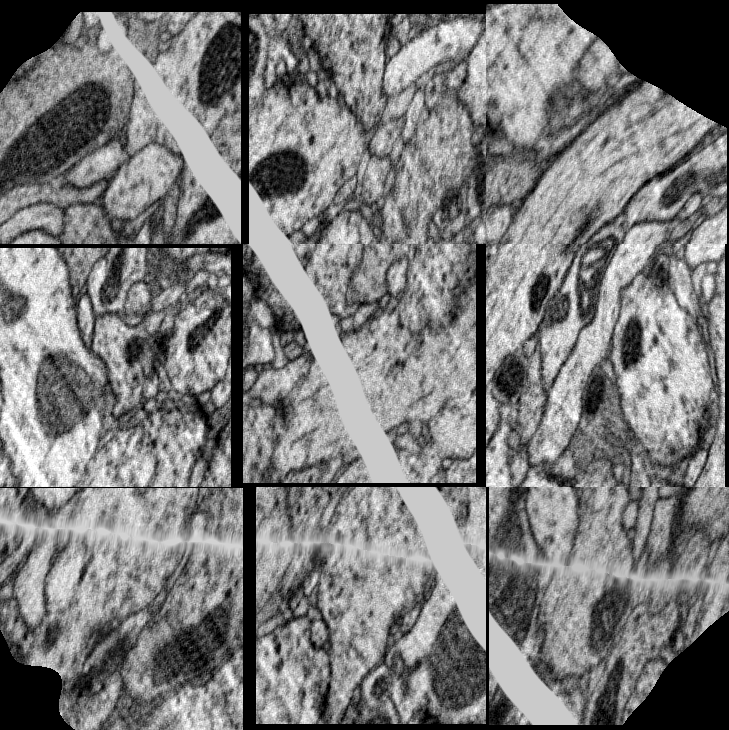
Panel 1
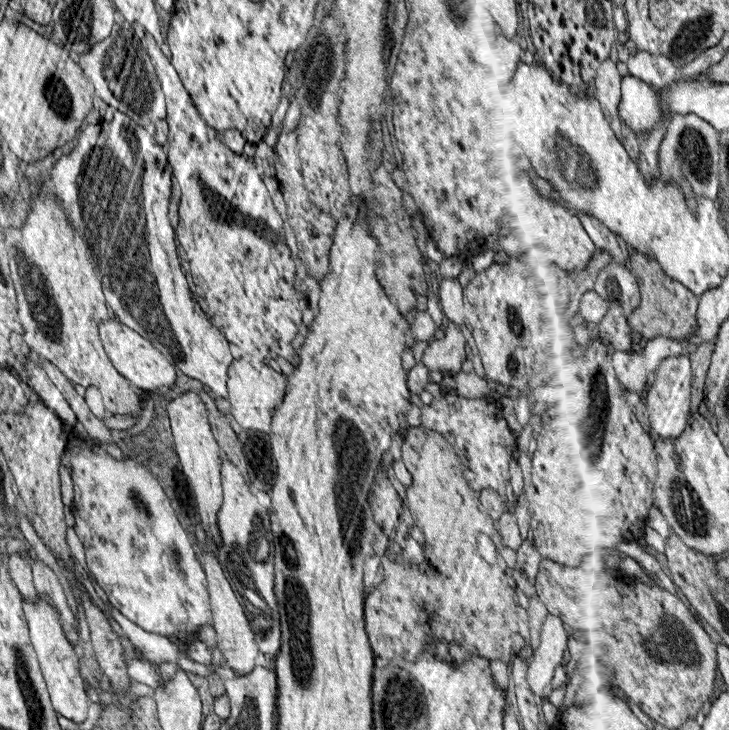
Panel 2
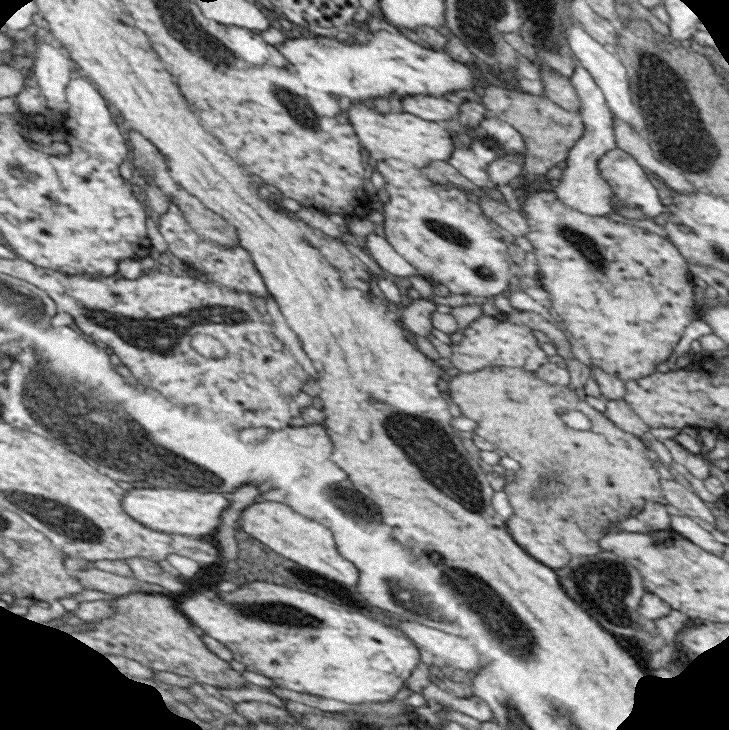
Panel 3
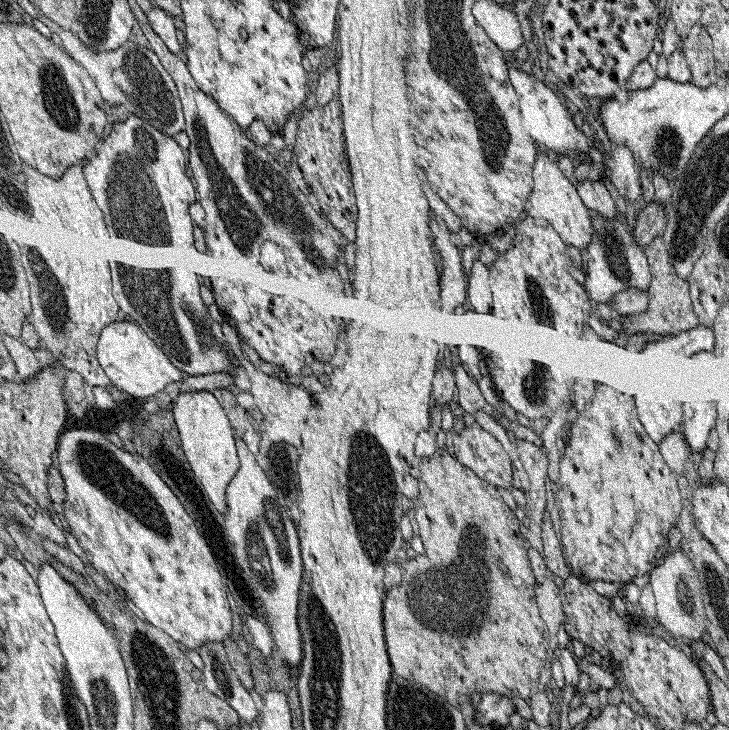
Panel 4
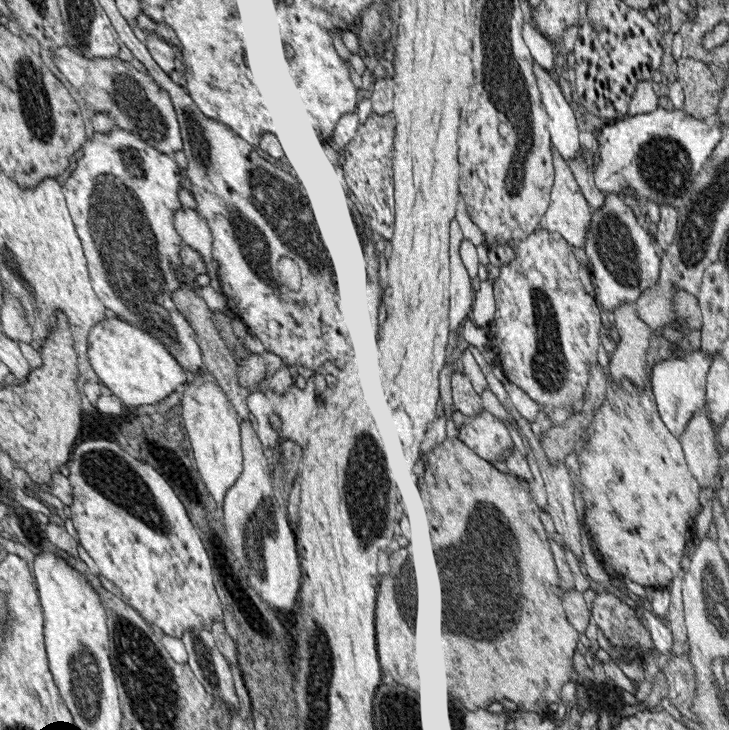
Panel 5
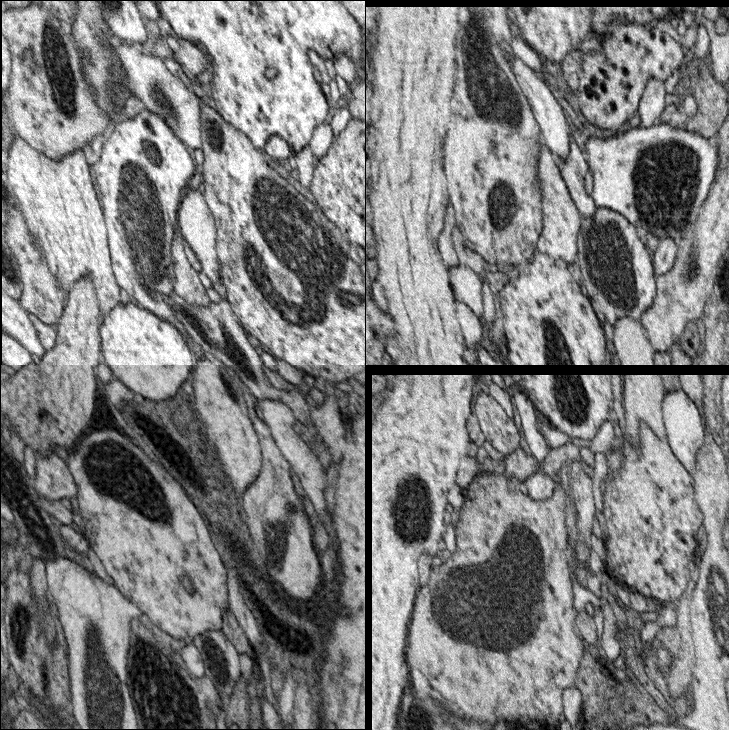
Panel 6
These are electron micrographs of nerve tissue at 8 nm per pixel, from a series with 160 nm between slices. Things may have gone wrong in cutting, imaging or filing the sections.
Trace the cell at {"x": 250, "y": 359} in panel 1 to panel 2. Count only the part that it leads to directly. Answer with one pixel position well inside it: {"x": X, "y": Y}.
{"x": 446, "y": 355}

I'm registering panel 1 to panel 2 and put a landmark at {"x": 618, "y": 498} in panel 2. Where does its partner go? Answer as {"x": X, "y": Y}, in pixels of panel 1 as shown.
{"x": 276, "y": 106}

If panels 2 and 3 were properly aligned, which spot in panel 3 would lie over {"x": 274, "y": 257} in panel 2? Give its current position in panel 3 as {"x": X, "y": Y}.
{"x": 219, "y": 327}

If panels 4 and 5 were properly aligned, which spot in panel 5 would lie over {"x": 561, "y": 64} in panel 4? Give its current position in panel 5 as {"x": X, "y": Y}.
{"x": 577, "y": 79}

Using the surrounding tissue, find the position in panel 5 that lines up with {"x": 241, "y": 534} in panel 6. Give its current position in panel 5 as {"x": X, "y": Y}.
{"x": 232, "y": 535}

